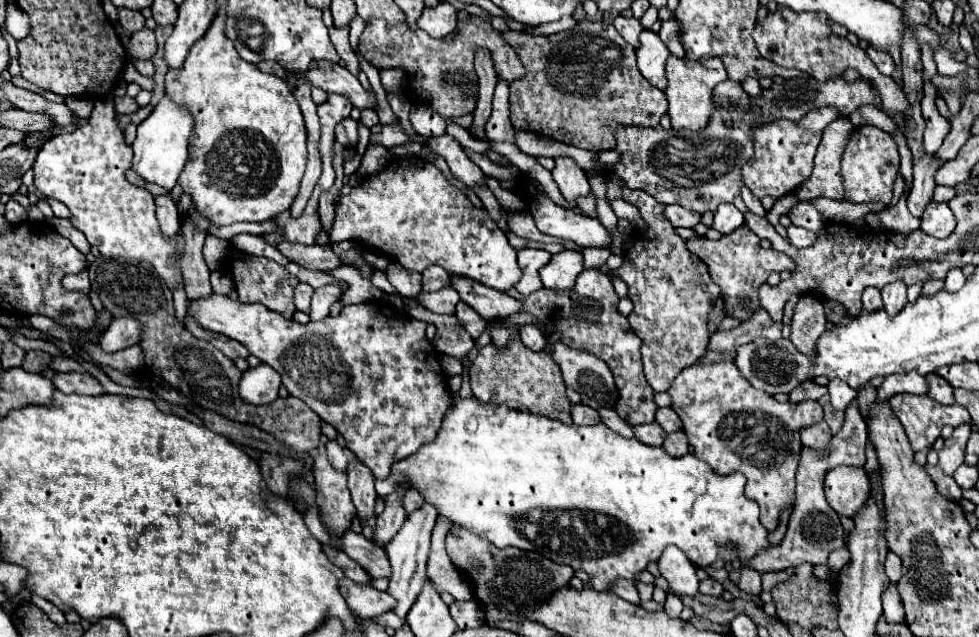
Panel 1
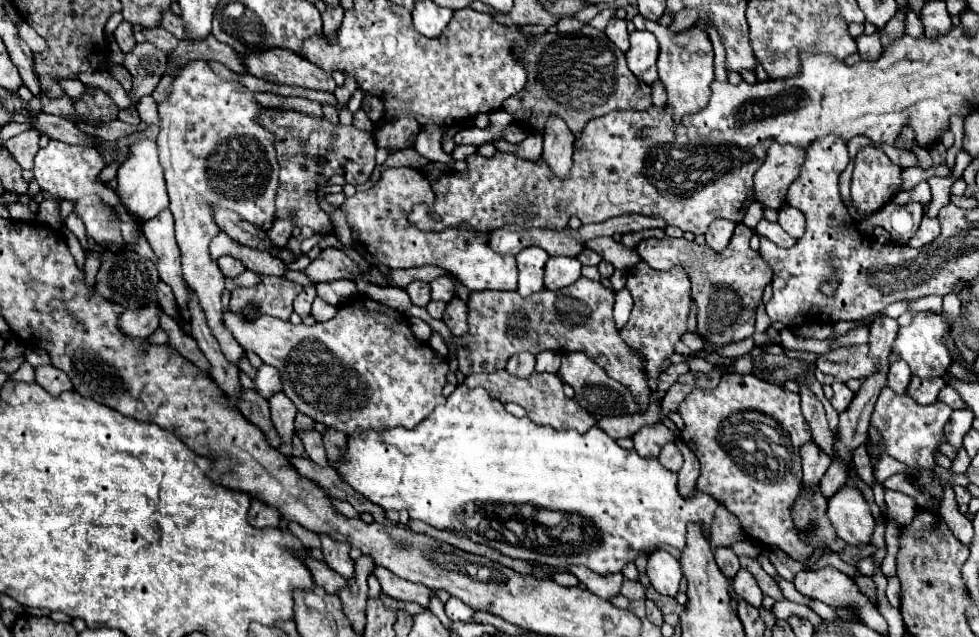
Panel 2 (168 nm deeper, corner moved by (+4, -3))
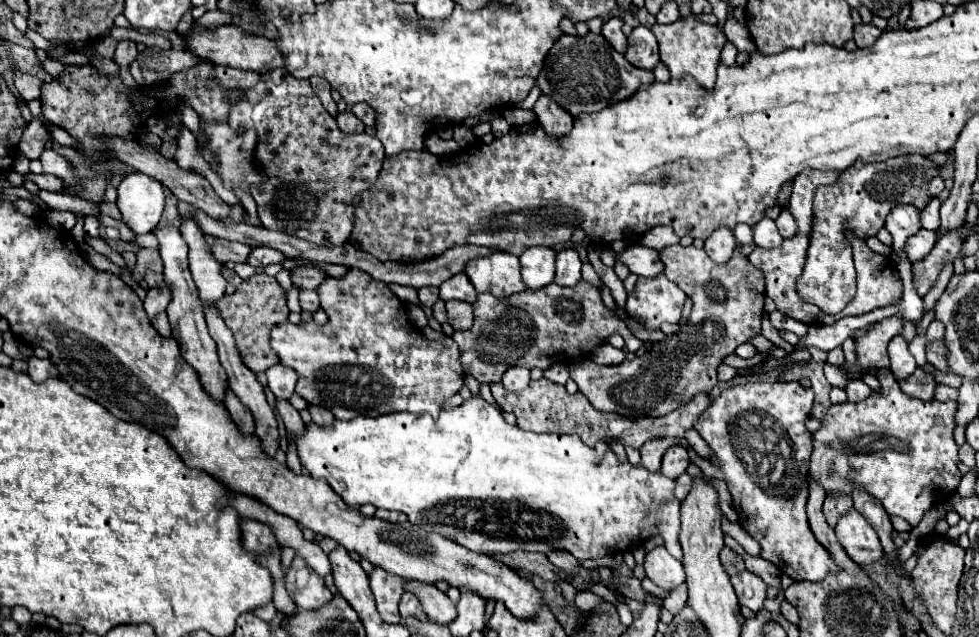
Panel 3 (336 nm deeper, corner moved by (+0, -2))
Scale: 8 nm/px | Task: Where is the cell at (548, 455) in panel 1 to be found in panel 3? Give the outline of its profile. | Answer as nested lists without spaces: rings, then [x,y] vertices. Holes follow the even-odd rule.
[[[472,395],[462,405],[454,407],[450,411],[442,411],[438,421],[434,421],[432,415],[428,415],[428,413],[424,413],[424,417],[422,417],[422,415],[402,411],[402,413],[388,413],[388,415],[380,415],[380,417],[356,417],[352,421],[334,421],[334,425],[330,429],[310,423],[310,425],[306,425],[306,433],[302,437],[296,437],[290,433],[288,439],[292,439],[298,445],[300,461],[310,471],[310,475],[316,479],[324,477],[328,481],[328,485],[350,507],[360,507],[364,503],[370,503],[378,509],[402,511],[408,515],[410,523],[416,523],[430,533],[440,533],[442,537],[448,537],[448,539],[464,545],[470,551],[478,551],[478,553],[536,551],[536,553],[544,553],[544,555],[548,555],[552,551],[568,551],[578,561],[586,561],[586,559],[600,559],[600,557],[608,557],[608,555],[614,555],[620,551],[628,551],[634,543],[646,541],[650,535],[660,535],[664,539],[664,545],[670,551],[670,555],[674,555],[680,562],[683,561],[683,552],[680,549],[680,541],[678,541],[680,501],[674,497],[674,485],[676,485],[674,479],[664,477],[662,471],[652,473],[652,471],[644,469],[642,465],[632,465],[630,461],[624,461],[624,463],[618,461],[616,453],[608,447],[606,441],[600,441],[596,447],[588,447],[576,435],[532,433],[532,431],[520,429],[518,425],[510,425],[504,421],[502,411],[480,395]]]

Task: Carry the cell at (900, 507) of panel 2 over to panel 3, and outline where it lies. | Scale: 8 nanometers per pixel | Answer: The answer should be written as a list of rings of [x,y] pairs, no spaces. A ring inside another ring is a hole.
[[[884,369],[878,375],[880,391],[872,391],[868,399],[860,403],[840,403],[832,405],[822,419],[822,427],[814,433],[814,451],[810,461],[810,477],[814,477],[826,493],[838,491],[850,495],[846,491],[846,483],[864,485],[868,493],[878,497],[888,515],[898,515],[906,519],[912,527],[918,527],[924,513],[934,505],[946,501],[952,491],[956,491],[962,473],[958,471],[958,445],[954,443],[954,413],[958,403],[946,401],[940,403],[936,399],[922,401],[908,397],[898,387],[894,375]]]

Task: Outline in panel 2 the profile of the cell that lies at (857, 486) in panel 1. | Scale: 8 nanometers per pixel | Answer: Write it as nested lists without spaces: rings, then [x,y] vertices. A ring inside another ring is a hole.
[[[844,486],[828,500],[828,518],[838,534],[850,546],[866,546],[872,540],[874,518],[862,492]]]

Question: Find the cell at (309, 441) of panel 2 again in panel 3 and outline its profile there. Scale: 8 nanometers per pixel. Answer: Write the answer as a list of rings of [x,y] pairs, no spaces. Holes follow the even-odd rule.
[[[278,401],[276,405],[278,405],[278,413],[280,413],[286,429],[288,429],[290,433],[294,433],[294,435],[304,435],[306,425],[304,425],[302,417],[296,413],[296,409],[294,409],[288,401]]]

